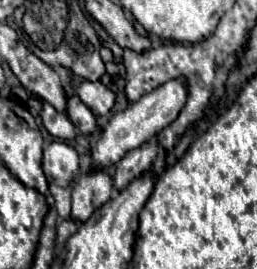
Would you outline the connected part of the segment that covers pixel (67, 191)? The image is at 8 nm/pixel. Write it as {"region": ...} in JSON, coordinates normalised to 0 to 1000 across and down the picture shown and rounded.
{"region":[[[198,684],[198,721],[214,736],[214,766],[230,796],[222,825],[276,810],[276,699],[237,699],[237,691]]]}

